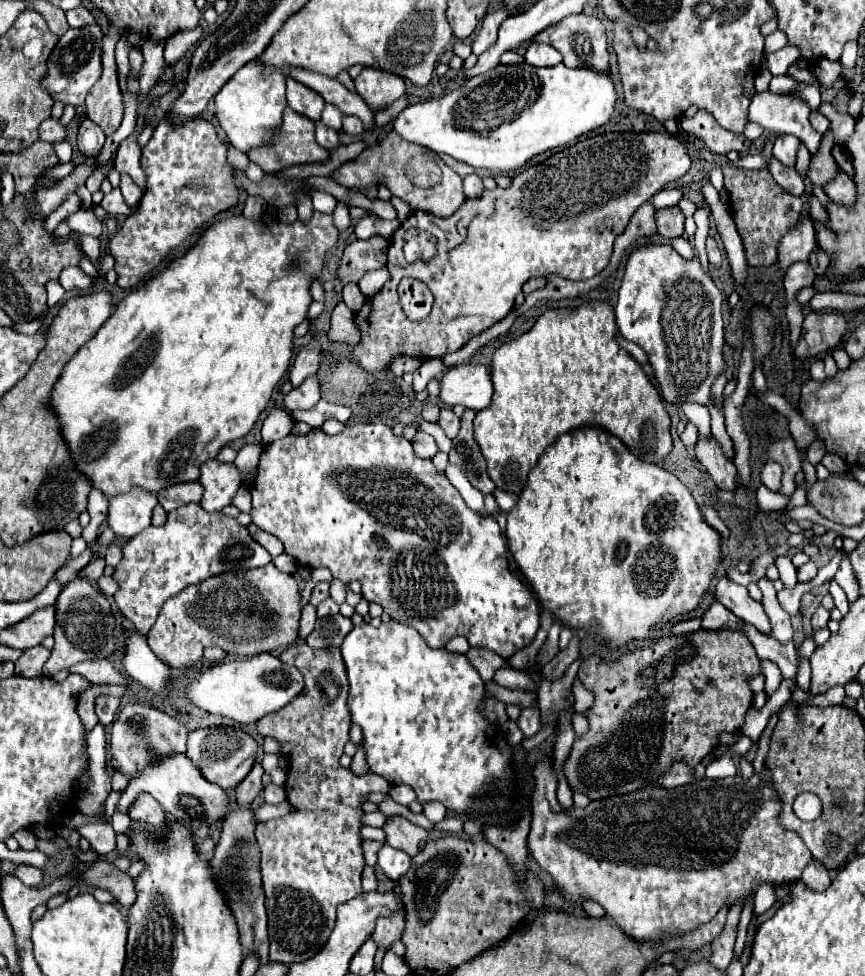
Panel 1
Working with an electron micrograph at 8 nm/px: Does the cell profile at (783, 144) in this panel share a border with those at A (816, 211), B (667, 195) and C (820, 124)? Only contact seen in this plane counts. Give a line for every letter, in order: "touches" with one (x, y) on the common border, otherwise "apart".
A: apart
B: apart
C: apart

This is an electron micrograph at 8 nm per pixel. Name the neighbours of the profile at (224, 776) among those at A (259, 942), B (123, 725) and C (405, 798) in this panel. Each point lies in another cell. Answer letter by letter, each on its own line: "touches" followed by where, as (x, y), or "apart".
A: touches (245, 777)
B: touches (186, 741)
C: apart

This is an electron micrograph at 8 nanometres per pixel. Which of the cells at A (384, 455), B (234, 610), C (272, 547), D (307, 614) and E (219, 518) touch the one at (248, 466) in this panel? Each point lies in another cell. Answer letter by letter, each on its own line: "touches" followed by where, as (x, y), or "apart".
A: touches (258, 459)
B: apart
C: apart
D: apart
E: apart

